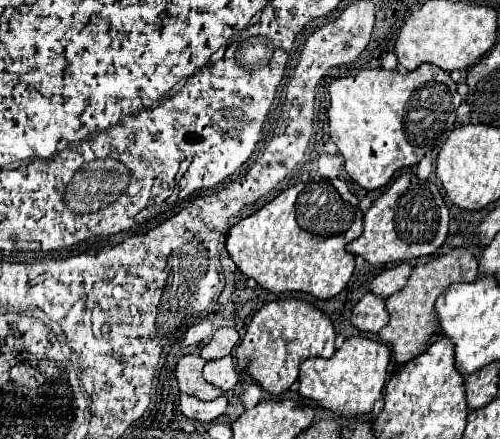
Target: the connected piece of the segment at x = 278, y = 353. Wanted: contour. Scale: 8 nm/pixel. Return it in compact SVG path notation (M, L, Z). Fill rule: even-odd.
M287 296L265 304L251 320L243 342L237 346L237 366L249 372L267 392L287 390L299 376L299 366L309 356L329 358L335 352L335 328L331 318L313 302Z

